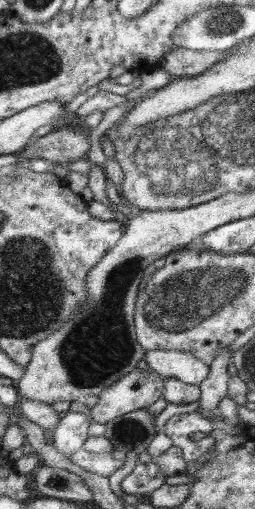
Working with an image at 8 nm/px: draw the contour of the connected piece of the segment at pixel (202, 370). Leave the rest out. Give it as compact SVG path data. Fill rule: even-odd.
M151 350L145 354L145 362L164 378L173 378L198 386L205 381L210 372L210 367L199 358L195 358L193 352L181 350Z

